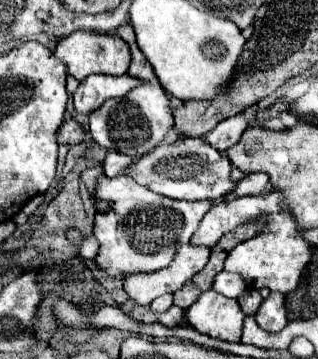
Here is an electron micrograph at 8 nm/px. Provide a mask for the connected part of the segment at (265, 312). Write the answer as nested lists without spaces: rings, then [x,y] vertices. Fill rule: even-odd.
[[[272,292],[260,306],[260,310],[256,312],[256,322],[262,330],[270,332],[270,334],[278,334],[286,324],[286,308],[284,308],[284,294],[280,292]]]

